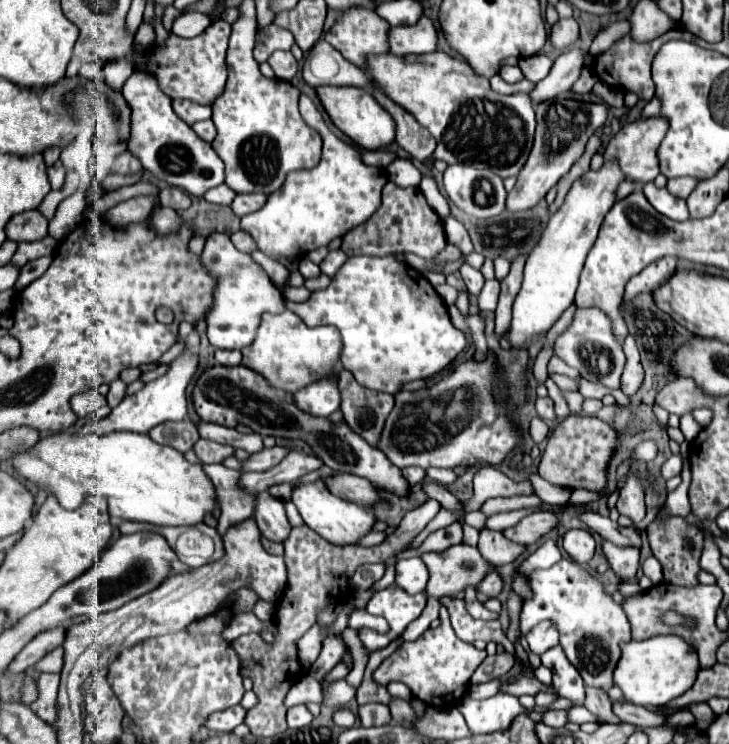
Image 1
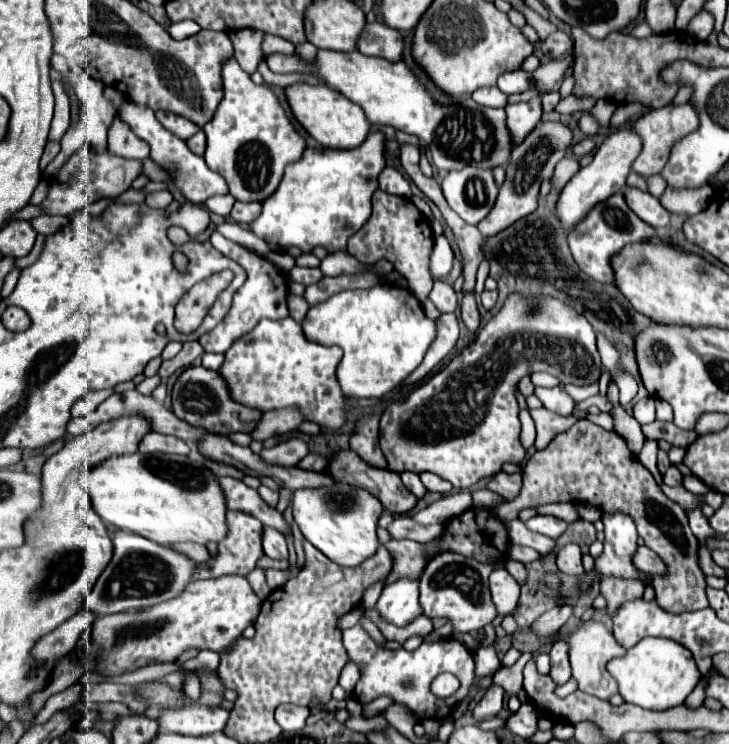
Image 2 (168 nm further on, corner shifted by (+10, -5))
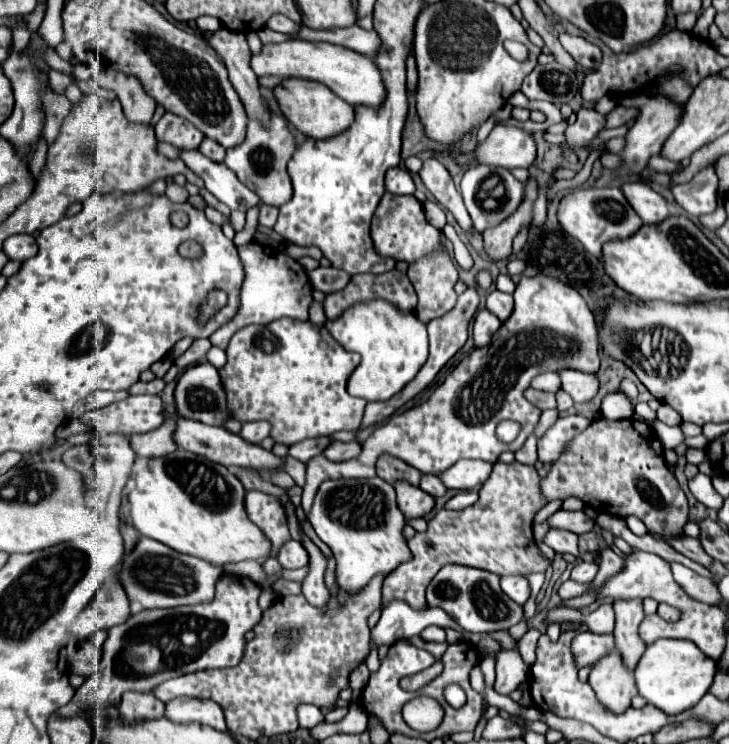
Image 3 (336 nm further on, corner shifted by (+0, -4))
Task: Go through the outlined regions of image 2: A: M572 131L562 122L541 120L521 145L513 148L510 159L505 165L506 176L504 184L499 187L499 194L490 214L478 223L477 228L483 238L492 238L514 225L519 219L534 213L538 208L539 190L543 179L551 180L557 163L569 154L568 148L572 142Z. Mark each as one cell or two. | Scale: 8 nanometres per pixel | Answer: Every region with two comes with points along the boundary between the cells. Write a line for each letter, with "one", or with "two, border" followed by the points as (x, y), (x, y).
A: one

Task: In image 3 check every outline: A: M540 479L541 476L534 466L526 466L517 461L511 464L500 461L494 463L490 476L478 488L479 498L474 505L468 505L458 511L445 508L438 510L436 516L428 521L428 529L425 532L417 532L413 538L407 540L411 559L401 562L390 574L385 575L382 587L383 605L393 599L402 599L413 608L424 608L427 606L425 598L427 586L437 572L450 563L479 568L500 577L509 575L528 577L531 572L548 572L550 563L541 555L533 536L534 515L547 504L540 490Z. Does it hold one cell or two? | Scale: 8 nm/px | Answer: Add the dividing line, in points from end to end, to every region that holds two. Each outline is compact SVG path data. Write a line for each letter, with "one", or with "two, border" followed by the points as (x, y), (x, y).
A: one

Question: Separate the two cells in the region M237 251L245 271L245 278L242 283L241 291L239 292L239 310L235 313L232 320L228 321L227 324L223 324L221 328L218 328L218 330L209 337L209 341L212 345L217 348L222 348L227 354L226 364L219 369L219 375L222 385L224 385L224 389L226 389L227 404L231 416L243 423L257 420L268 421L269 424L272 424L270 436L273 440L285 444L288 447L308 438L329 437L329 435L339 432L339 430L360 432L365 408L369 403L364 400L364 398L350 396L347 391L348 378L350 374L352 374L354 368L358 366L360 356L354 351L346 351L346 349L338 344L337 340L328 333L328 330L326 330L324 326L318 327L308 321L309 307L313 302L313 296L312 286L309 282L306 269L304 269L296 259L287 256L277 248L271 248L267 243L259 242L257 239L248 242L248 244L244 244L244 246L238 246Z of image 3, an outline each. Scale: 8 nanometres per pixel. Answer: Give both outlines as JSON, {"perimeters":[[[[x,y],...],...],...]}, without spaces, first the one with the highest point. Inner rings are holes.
{"perimeters":[[[[257,239],[244,246],[238,246],[237,251],[245,271],[245,278],[239,292],[239,310],[232,320],[223,324],[209,337],[212,345],[225,351],[232,336],[244,327],[270,324],[273,320],[284,317],[308,321],[309,307],[313,302],[309,276],[296,259]]],[[[279,318],[270,324],[250,325],[238,330],[226,349],[227,361],[219,375],[226,389],[227,404],[231,416],[239,422],[266,420],[272,424],[270,436],[275,442],[292,446],[308,438],[329,437],[329,435],[349,430],[360,432],[366,405],[364,398],[350,396],[347,381],[360,362],[354,351],[346,351],[324,326],[316,326],[309,321]]]]}

